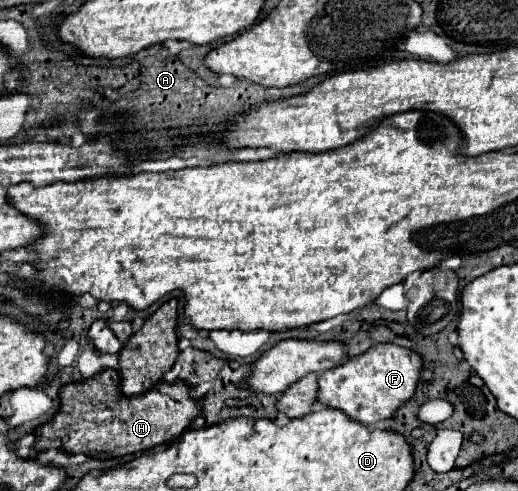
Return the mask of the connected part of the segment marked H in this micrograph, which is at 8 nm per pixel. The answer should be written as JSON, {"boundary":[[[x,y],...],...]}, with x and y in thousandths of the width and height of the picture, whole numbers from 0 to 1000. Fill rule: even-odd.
{"boundary":[[[203,752],[187,768],[160,772],[153,780],[133,780],[118,792],[118,800],[114,800],[118,833],[95,862],[87,862],[71,874],[79,894],[71,898],[68,919],[118,910],[122,919],[164,923],[164,927],[176,927],[183,935],[218,935],[218,931],[237,931],[237,927],[268,923],[268,919],[280,919],[280,914],[295,914],[303,906],[315,906],[322,898],[349,890],[365,874],[365,862],[373,853],[380,853],[380,845],[388,845],[388,813],[369,809],[369,796],[373,796],[373,788],[357,788],[357,780],[342,780],[342,772],[338,772],[334,780],[307,776],[307,780],[295,784],[292,796],[284,796],[276,804],[245,809],[245,804],[234,800],[230,756],[226,752]]]}

